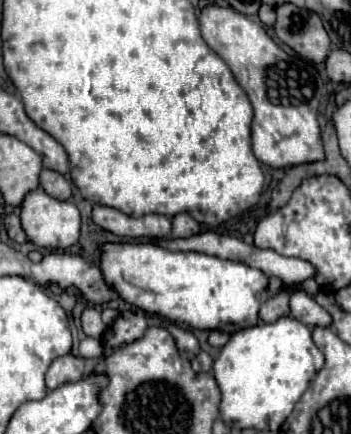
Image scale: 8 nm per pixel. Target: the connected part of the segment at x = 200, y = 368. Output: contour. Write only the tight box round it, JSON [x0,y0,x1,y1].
[193,352,213,372]

